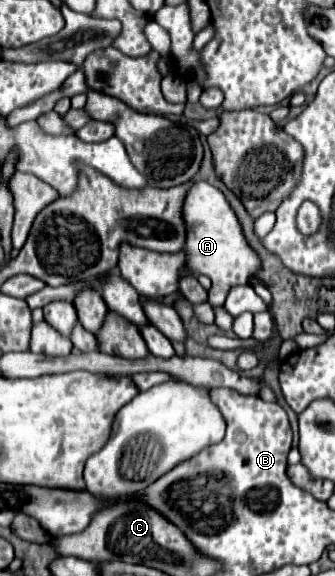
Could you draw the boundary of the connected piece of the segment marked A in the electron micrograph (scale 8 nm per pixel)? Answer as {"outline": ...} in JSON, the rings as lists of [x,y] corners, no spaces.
{"outline":[[[194,180],[188,188],[188,198],[184,198],[184,222],[188,226],[184,244],[184,266],[190,274],[204,274],[212,280],[212,288],[208,290],[208,304],[222,306],[232,286],[246,284],[250,278],[256,276],[260,260],[244,240],[240,222],[226,202],[224,194],[204,180]]]}

